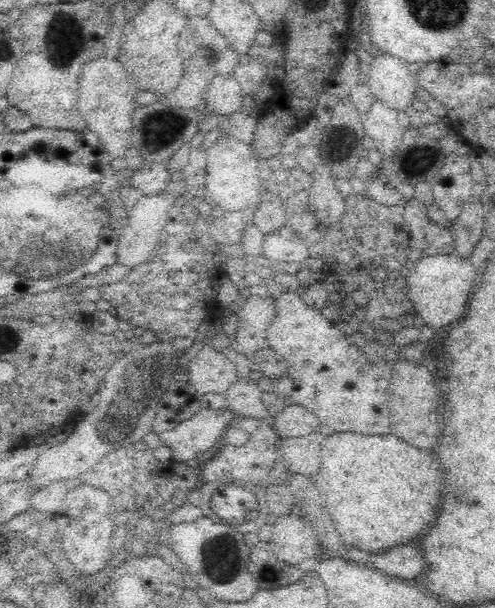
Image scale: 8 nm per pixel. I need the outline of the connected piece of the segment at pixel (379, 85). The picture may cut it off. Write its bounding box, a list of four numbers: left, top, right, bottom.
[363,54,418,112]

